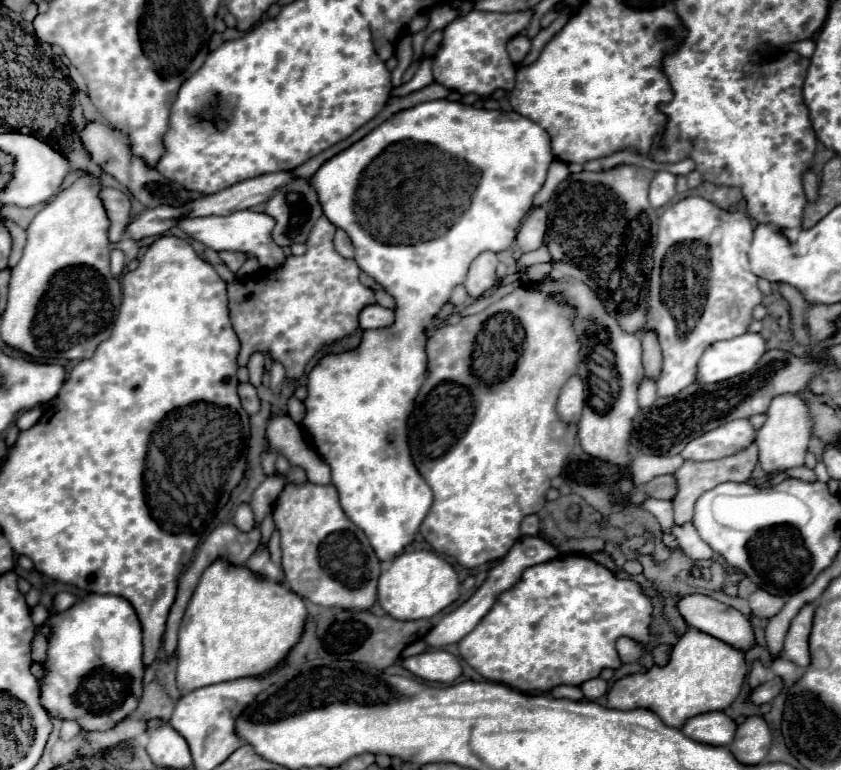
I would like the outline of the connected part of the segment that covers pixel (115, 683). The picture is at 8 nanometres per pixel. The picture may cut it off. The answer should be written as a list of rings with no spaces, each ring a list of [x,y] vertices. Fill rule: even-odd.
[[[90,593],[80,597],[64,613],[48,617],[50,637],[44,661],[44,677],[40,679],[40,705],[58,719],[72,719],[82,731],[108,731],[122,719],[132,715],[143,693],[145,667],[142,661],[142,627],[132,605],[118,595]],[[124,687],[129,693],[124,699]]]

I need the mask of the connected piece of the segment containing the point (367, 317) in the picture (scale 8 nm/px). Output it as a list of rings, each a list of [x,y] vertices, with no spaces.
[[[370,305],[364,307],[360,313],[360,327],[366,329],[382,329],[382,327],[390,327],[394,323],[394,311],[380,307],[380,305]]]

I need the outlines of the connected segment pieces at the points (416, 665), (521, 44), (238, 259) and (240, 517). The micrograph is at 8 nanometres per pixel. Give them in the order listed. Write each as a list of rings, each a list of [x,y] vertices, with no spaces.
[[[444,649],[426,651],[420,655],[408,657],[404,659],[404,667],[420,679],[438,681],[438,683],[452,683],[462,675],[462,667],[456,655]]]
[[[514,37],[510,43],[508,43],[508,55],[512,59],[514,65],[518,65],[530,51],[530,39],[528,37]]]
[[[220,251],[218,255],[220,255],[222,263],[224,263],[232,273],[236,273],[236,271],[244,265],[244,261],[248,259],[246,253],[232,253],[232,251]]]
[[[242,503],[242,505],[236,509],[234,525],[236,525],[240,531],[250,531],[250,529],[254,527],[254,513],[252,513],[252,509],[250,509],[248,503]]]

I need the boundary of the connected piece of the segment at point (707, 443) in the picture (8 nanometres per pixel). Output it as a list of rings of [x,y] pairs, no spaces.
[[[746,419],[730,421],[728,425],[720,425],[696,439],[692,439],[684,449],[682,457],[692,461],[712,461],[722,459],[732,453],[738,453],[740,449],[748,447],[754,441],[756,433],[752,425]]]

